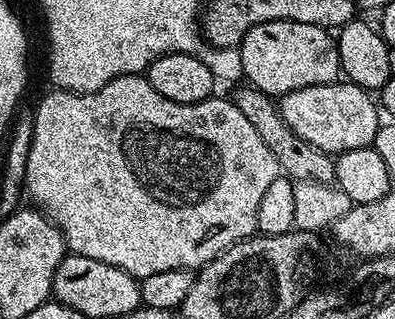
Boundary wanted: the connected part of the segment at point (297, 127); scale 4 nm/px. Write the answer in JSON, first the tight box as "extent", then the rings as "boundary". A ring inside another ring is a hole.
{"extent":[279,82,379,154],"boundary":[[[338,82],[323,86],[307,86],[280,97],[279,111],[283,122],[311,146],[330,154],[359,150],[372,145],[379,127],[379,104],[358,84]]]}

